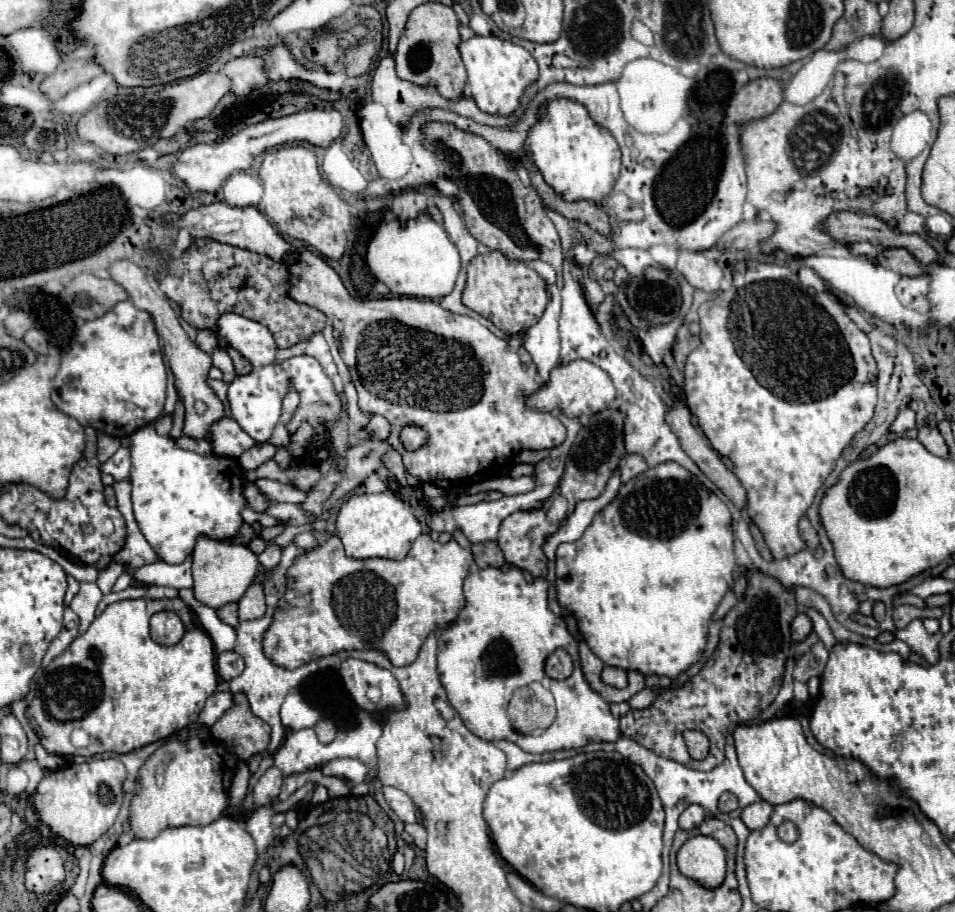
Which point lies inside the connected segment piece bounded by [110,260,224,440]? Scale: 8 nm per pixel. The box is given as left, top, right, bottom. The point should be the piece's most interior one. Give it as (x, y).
(190, 365)

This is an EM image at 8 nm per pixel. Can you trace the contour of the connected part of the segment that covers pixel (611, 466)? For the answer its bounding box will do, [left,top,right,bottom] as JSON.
[560,408,626,504]

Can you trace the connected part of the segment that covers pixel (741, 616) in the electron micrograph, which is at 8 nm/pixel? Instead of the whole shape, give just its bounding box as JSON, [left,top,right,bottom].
[620,572,798,770]

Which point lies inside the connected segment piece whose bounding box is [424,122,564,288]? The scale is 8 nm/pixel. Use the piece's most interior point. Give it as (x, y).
(500, 211)

